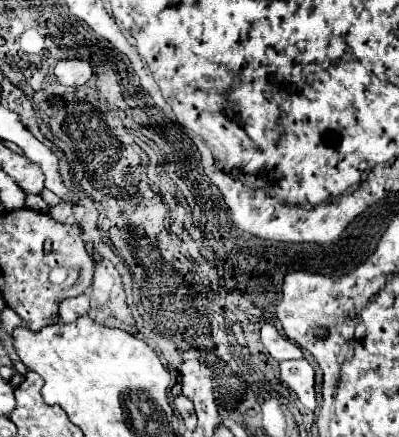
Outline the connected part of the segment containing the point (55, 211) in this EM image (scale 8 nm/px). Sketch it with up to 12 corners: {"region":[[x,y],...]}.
{"region":[[67,202],[51,208],[63,224],[75,224],[75,208]]}

